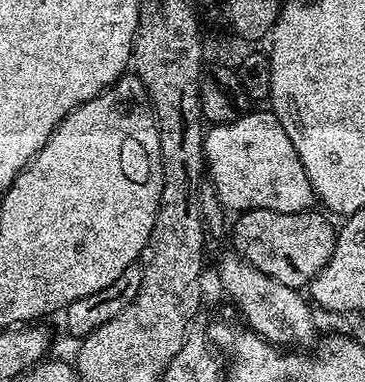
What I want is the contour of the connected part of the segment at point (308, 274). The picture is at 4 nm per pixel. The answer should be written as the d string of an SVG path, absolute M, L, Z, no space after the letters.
M271 209L242 211L231 223L232 250L255 265L259 273L267 273L267 277L288 287L305 289L327 265L337 244L337 231L328 218L328 214L317 209L299 213L279 213Z

